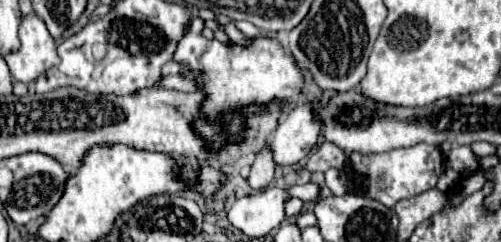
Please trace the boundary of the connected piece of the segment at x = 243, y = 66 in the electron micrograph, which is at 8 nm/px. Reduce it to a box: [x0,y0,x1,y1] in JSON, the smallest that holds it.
[174,16,304,148]

